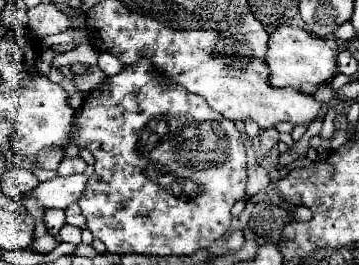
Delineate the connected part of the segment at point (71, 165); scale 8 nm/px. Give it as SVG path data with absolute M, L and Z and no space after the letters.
M65 156L65 160L61 160L61 164L59 164L59 168L57 168L57 174L59 174L59 176L83 174L83 172L85 172L85 168L87 168L87 164L85 164L79 156L75 156L75 158Z

